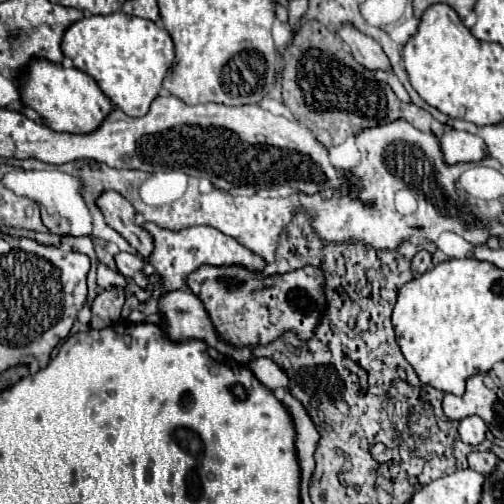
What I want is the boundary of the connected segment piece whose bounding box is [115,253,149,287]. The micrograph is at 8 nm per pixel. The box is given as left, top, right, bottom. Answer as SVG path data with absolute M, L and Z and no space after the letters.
M117 253L115 255L115 265L117 265L117 271L125 277L131 277L135 279L135 283L139 287L147 287L149 283L149 277L141 273L141 259L137 255L131 255L131 253Z

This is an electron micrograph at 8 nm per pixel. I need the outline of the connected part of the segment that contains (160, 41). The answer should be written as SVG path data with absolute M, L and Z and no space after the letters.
M121 11L111 15L91 15L73 23L65 31L61 49L63 55L73 61L75 69L91 75L111 103L131 117L147 115L175 61L173 41L161 25Z

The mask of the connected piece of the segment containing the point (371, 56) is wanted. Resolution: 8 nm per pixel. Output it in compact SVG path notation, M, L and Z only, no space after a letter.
M343 23L339 27L339 37L347 45L347 49L351 51L351 55L363 67L367 67L371 71L389 69L389 59L383 53L383 49L379 47L379 43L373 41L371 37L367 37L367 35L363 35L361 31L357 31L351 23Z

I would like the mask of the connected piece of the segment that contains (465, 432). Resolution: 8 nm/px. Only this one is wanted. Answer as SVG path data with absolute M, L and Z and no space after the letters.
M471 415L471 417L465 417L461 423L459 423L459 435L463 439L463 443L467 445L479 445L483 439L485 439L485 433L487 433L487 425L483 419L479 419L477 415Z

